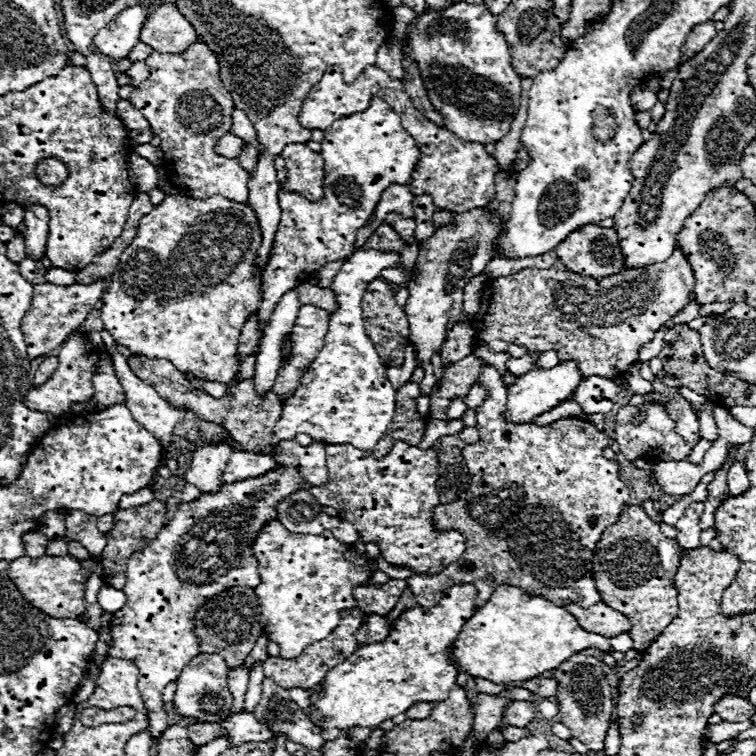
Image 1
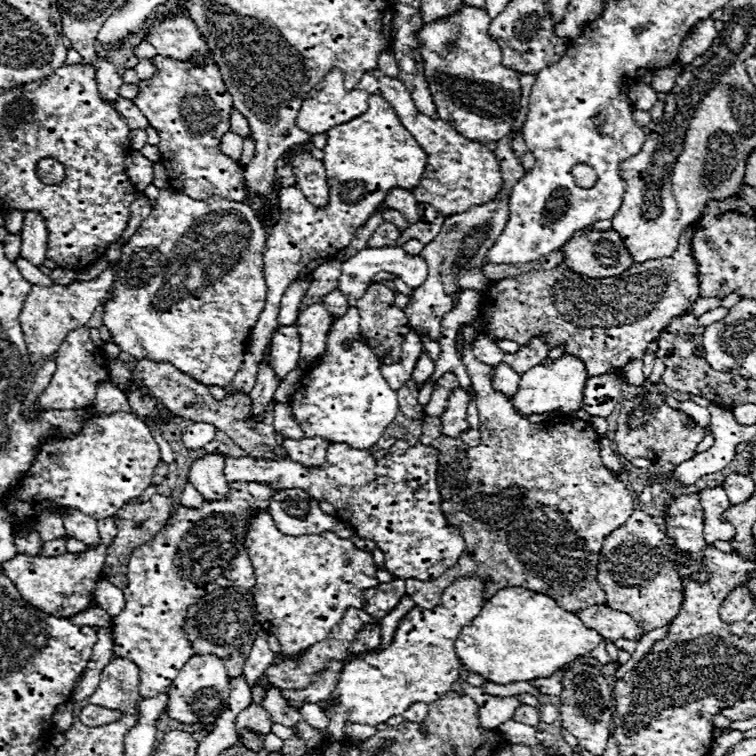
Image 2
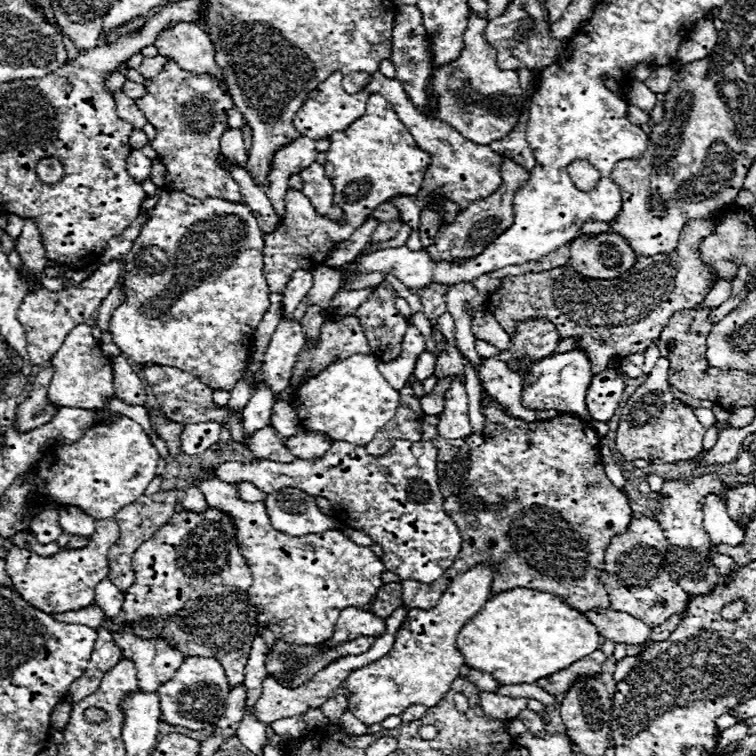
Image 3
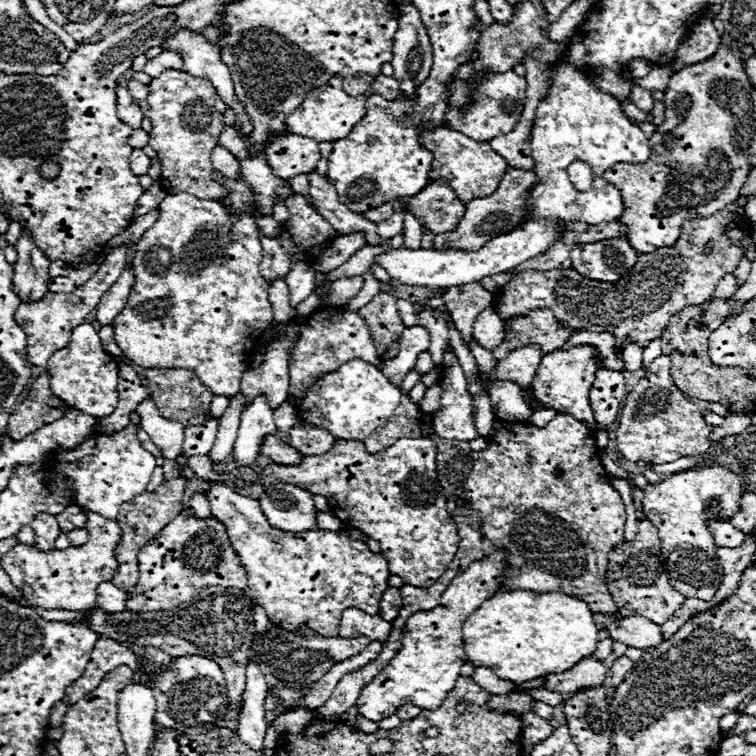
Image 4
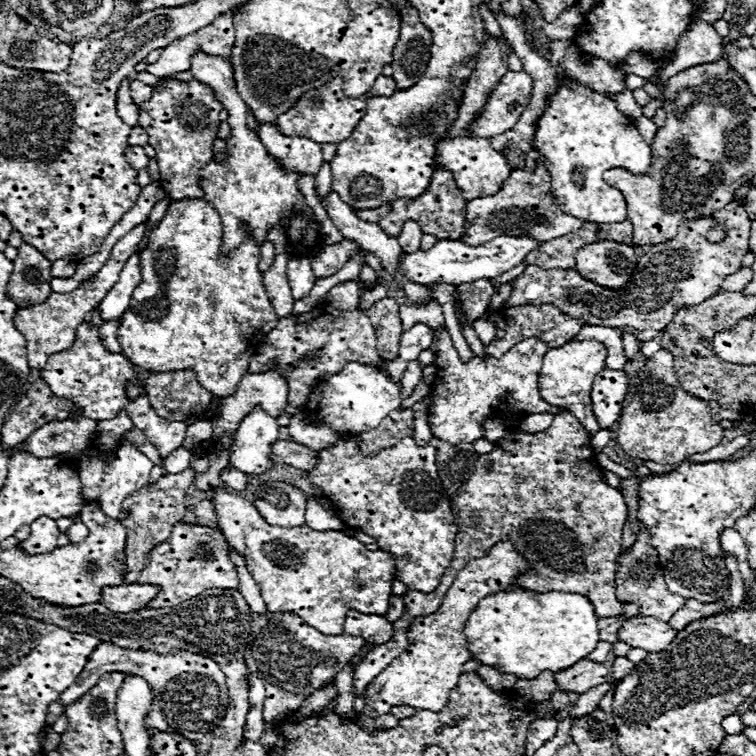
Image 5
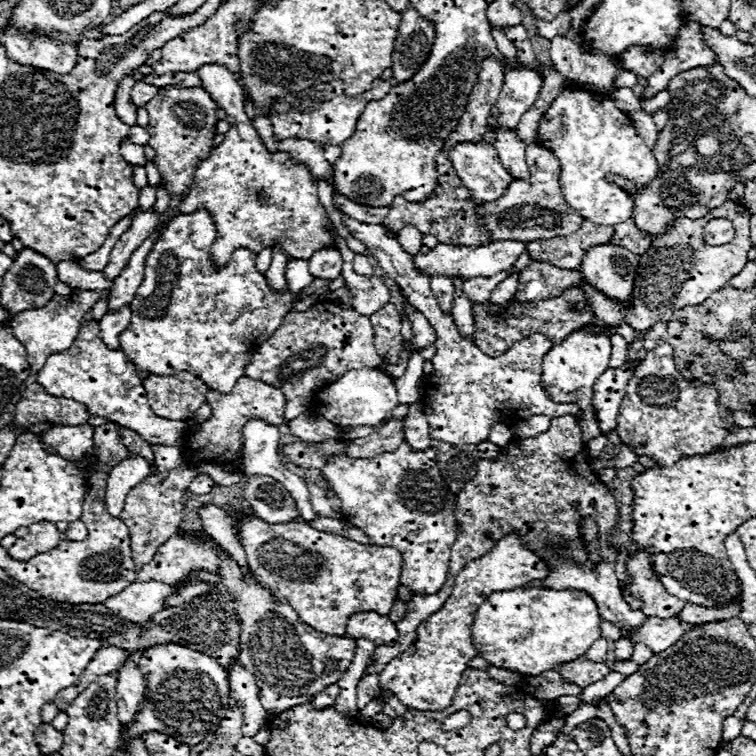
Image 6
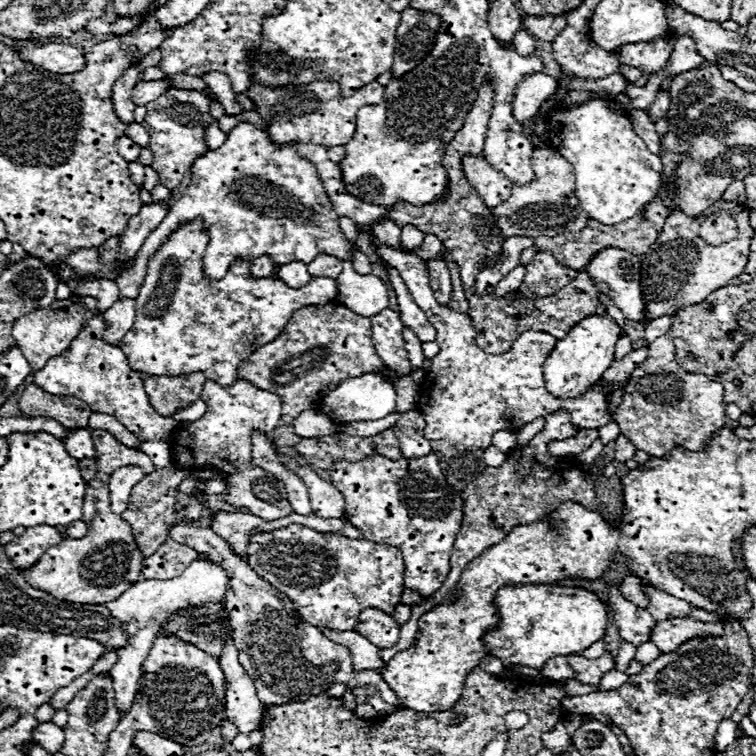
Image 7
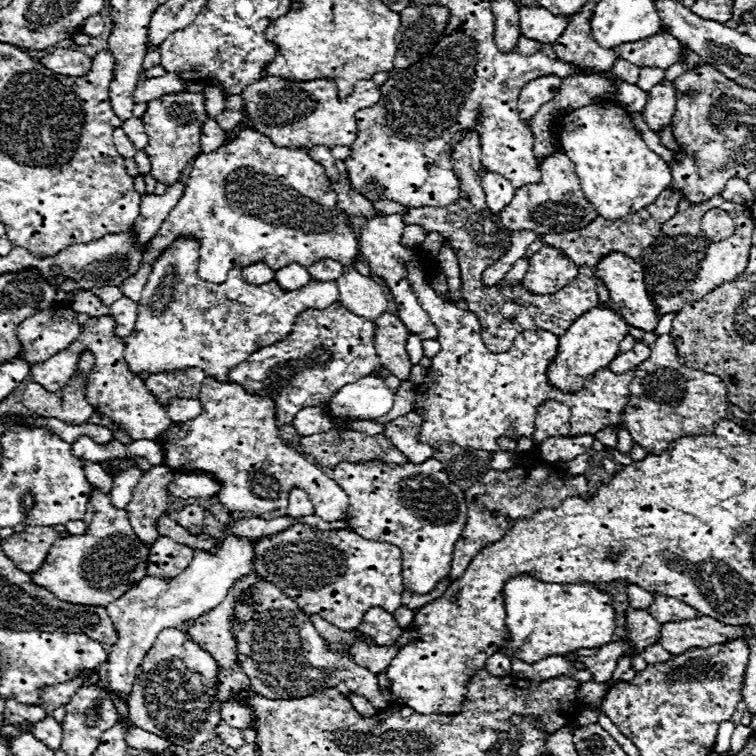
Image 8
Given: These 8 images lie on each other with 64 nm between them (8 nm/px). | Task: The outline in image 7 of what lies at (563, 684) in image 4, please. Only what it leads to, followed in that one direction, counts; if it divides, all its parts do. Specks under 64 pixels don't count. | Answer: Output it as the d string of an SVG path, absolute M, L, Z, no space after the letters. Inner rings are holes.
M608 650L604 656L600 656L596 660L588 660L584 656L572 654L572 656L568 656L568 664L576 670L578 682L596 686L602 680L602 676L614 668L614 656Z

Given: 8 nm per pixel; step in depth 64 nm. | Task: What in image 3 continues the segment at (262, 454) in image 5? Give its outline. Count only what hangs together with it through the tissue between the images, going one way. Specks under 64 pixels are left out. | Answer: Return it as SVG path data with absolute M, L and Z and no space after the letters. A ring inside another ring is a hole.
M260 384L252 392L252 398L242 412L242 424L244 424L246 436L252 436L256 430L260 430L264 426L270 426L272 404L274 404L274 398L272 398L270 388L266 384Z

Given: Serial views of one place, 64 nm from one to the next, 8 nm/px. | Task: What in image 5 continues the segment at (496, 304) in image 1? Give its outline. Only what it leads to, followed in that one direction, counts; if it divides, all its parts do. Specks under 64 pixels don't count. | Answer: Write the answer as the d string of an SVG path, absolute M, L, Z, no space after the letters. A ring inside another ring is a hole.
M732 200L712 216L698 220L682 220L672 240L648 246L644 250L644 254L638 258L632 282L628 282L628 286L620 292L596 286L594 282L582 278L576 270L544 270L540 266L528 266L512 282L514 290L510 298L504 302L504 306L510 308L538 302L556 302L556 306L560 306L560 310L564 310L564 314L572 318L584 318L584 322L596 326L610 326L616 332L628 330L640 342L652 340L652 336L656 336L660 330L668 326L676 310L684 306L696 306L712 298L712 294L716 294L722 288L726 276L742 268L742 258L746 252L750 252L750 222L750 216L744 212L744 206L738 200ZM716 224L726 226L728 236L718 244L710 244L706 240L706 232ZM532 280L540 286L540 296L534 302L524 296L524 288Z

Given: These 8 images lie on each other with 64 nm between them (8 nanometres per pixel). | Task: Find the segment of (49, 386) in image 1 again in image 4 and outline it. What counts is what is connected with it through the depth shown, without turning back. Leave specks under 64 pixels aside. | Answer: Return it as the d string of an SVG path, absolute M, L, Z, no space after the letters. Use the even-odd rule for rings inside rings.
M84 322L76 326L72 334L72 342L64 350L58 350L52 354L46 372L50 374L50 390L56 394L56 398L68 402L68 406L90 414L94 418L104 418L114 412L118 404L118 380L120 380L120 368L118 358L108 354L98 338L98 332L92 328L92 324Z

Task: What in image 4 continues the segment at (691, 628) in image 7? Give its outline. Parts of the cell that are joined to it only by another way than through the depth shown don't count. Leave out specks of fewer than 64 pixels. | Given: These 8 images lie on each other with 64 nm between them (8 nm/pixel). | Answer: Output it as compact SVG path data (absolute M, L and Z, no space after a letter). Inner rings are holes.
M594 614L596 624L600 628L606 628L612 636L612 640L622 642L626 646L634 648L652 648L664 642L662 628L652 622L650 618L642 618L640 614L624 618L624 620L614 620L614 614L604 616L604 614Z

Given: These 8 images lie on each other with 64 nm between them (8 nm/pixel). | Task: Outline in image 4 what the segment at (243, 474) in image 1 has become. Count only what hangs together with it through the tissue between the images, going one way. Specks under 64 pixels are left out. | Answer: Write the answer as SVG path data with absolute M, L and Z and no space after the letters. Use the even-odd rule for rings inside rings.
M400 438L394 446L378 452L378 454L366 454L362 442L336 442L332 450L320 454L320 456L308 456L298 466L280 466L272 464L264 470L266 480L262 486L272 486L276 482L288 482L298 484L300 488L306 488L312 494L326 496L330 502L330 508L334 512L342 512L342 522L350 528L358 528L366 536L374 538L380 544L380 550L384 552L384 558L388 558L390 572L400 576L404 584L412 584L418 588L432 586L448 568L452 562L456 550L458 550L458 528L454 520L450 518L450 512L446 508L446 496L442 486L438 484L436 476L436 446L430 438ZM207 455L192 456L188 458L189 467L197 476L212 482L222 482L222 475L216 475L212 470L212 465Z

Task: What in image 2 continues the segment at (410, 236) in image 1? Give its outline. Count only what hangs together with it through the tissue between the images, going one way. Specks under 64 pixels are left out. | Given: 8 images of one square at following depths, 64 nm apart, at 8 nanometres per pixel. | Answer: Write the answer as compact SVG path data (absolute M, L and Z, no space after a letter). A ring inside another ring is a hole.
M386 208L384 214L382 214L382 218L384 218L384 222L392 222L392 224L396 224L400 230L404 230L404 228L408 226L408 222L402 218L402 214L400 214L398 210L390 210L390 208Z

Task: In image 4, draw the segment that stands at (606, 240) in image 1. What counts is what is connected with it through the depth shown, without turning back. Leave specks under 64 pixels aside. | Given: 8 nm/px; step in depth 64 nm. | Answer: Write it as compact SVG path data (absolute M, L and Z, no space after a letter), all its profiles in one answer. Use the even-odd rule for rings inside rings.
M608 240L576 246L570 254L572 268L598 282L618 282L636 264L636 250L628 240Z

